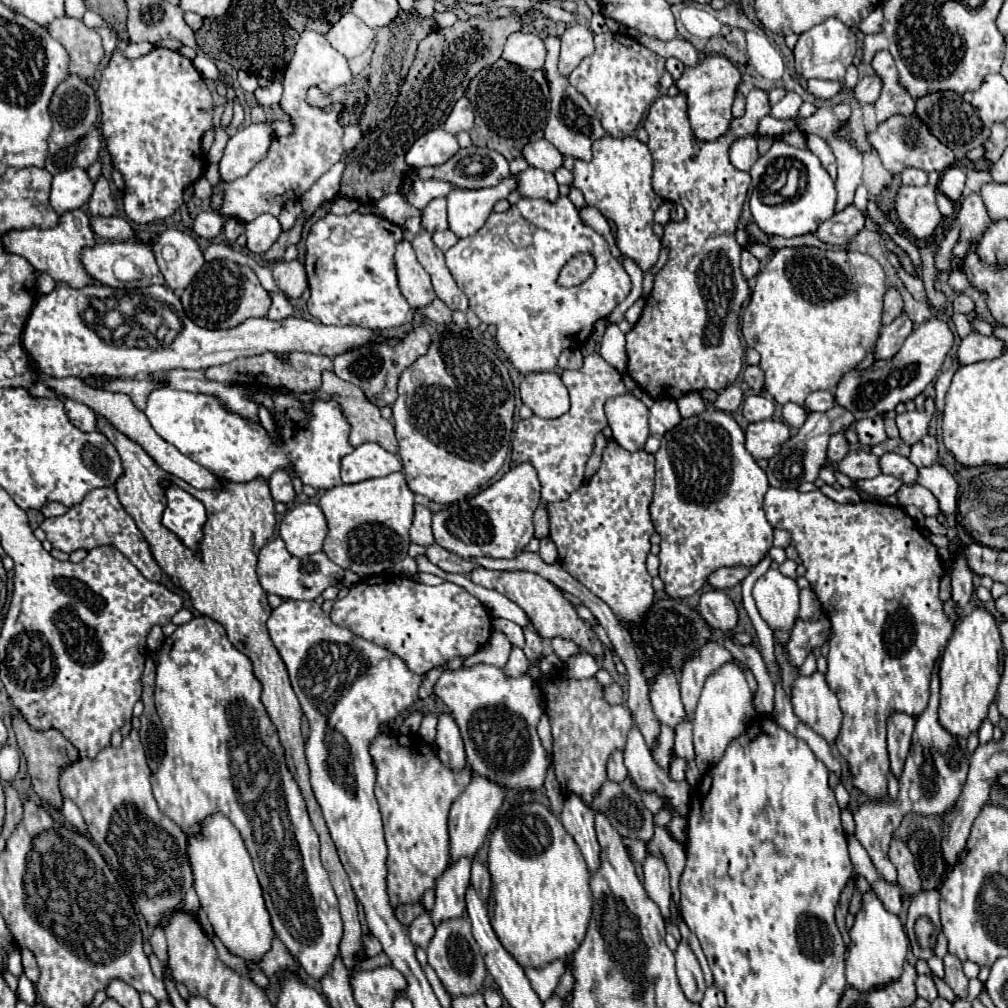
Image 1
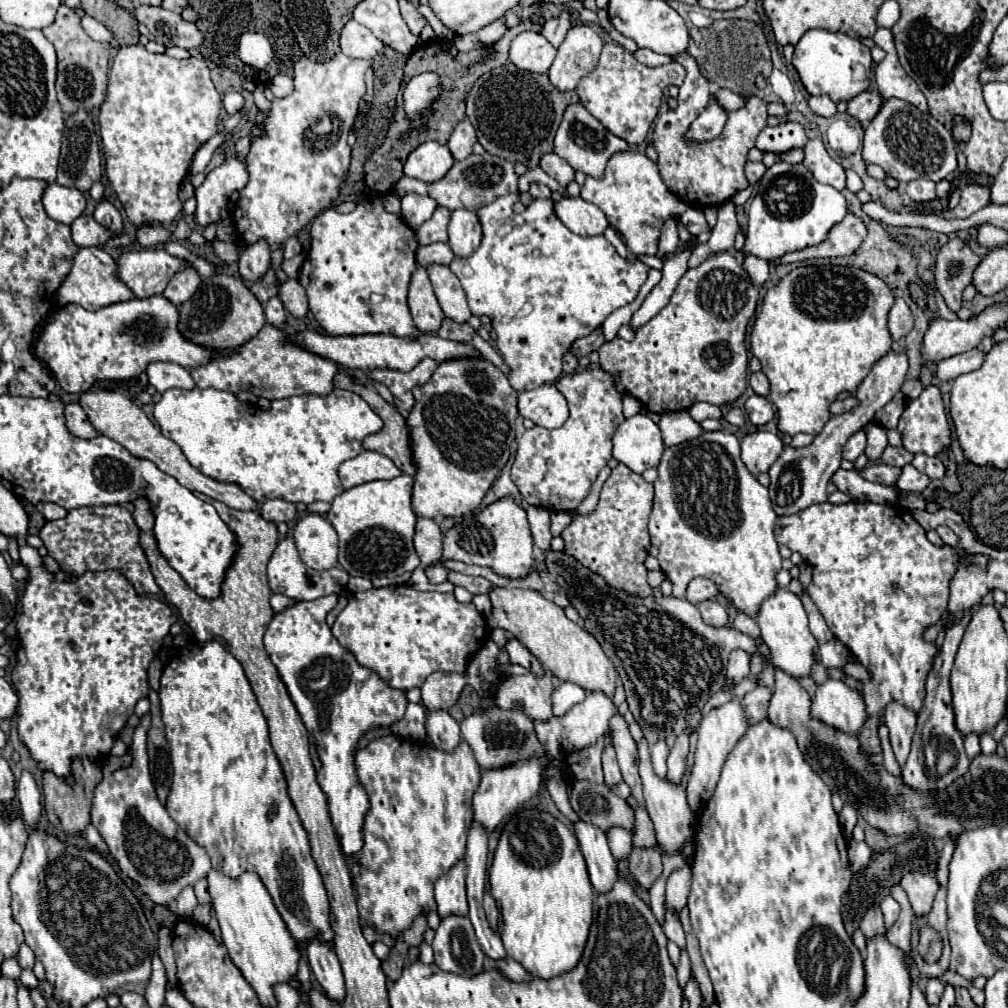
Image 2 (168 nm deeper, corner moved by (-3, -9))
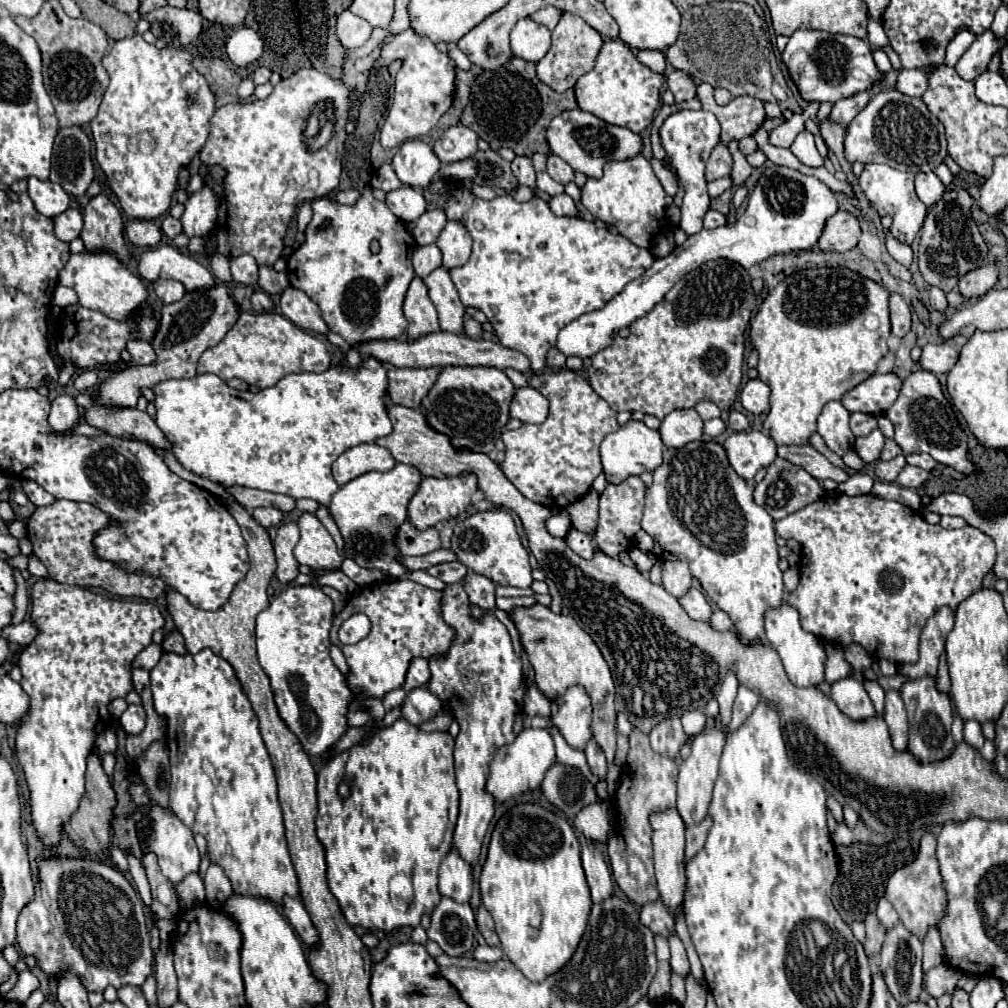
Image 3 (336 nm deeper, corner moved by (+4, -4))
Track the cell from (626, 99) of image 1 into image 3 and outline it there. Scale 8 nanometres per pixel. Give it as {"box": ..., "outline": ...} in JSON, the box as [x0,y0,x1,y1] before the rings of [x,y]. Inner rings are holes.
{"box":[574,39,664,133],"outline":[[[610,39],[604,43],[604,47],[598,55],[596,67],[576,81],[574,91],[576,91],[578,107],[582,111],[596,115],[598,119],[602,119],[610,125],[628,127],[628,129],[640,133],[654,119],[654,111],[660,103],[662,83],[664,83],[664,75],[654,73],[646,65],[642,65],[630,51],[630,47],[624,45],[622,41]]]}

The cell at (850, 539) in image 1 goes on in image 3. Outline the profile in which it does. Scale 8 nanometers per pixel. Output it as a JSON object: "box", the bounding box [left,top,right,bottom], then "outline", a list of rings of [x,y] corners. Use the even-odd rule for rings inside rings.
{"box":[776,495,996,665],"outline":[[[832,495],[832,497],[822,497],[816,503],[810,503],[808,507],[776,521],[776,533],[784,539],[796,539],[804,549],[802,549],[802,559],[800,559],[800,583],[796,587],[796,591],[788,593],[786,601],[788,605],[792,605],[794,609],[798,609],[800,615],[800,625],[804,631],[814,633],[816,637],[824,637],[824,641],[828,643],[836,643],[840,647],[846,647],[850,643],[858,643],[862,645],[870,655],[876,655],[876,659],[888,659],[896,665],[902,663],[916,663],[918,661],[918,641],[920,641],[920,631],[926,623],[926,619],[930,619],[940,607],[948,605],[950,609],[956,609],[960,601],[964,601],[968,595],[972,595],[974,591],[978,591],[982,587],[982,579],[984,575],[994,567],[996,561],[996,547],[990,535],[982,533],[976,527],[962,527],[962,529],[942,529],[940,525],[930,525],[918,511],[912,511],[910,507],[898,503],[898,501],[886,501],[874,495],[858,495],[858,497],[850,497],[850,495]]]}

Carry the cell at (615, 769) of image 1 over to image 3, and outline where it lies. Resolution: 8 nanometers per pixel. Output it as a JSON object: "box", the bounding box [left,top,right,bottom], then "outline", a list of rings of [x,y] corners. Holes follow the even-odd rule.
{"box":[584,739,608,779],"outline":[[[594,739],[588,741],[588,745],[586,745],[586,749],[584,749],[584,755],[586,755],[586,759],[588,759],[588,765],[590,765],[592,773],[594,773],[596,777],[604,779],[604,777],[606,777],[606,771],[608,771],[608,767],[606,767],[606,757],[604,757],[604,753],[600,751],[600,747],[598,747],[598,743],[596,743]]]}

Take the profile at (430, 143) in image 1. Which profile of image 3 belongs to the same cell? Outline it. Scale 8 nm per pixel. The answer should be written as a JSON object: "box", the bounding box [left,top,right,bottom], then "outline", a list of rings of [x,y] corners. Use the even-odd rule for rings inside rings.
{"box":[392,139,440,189],"outline":[[[412,139],[400,145],[398,153],[394,155],[392,167],[404,185],[414,189],[426,189],[440,169],[440,159],[436,159],[428,143]]]}

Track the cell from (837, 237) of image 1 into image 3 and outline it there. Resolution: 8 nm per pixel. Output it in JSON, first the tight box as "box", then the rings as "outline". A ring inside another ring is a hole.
{"box":[818,211,860,251],"outline":[[[838,211],[826,221],[826,229],[818,239],[822,251],[850,251],[860,239],[860,223],[852,213]]]}

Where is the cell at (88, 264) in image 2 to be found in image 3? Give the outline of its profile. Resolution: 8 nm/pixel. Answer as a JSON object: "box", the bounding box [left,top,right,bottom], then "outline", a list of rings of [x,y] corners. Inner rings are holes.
{"box":[60,251,148,329],"outline":[[[82,251],[78,255],[70,255],[70,261],[60,271],[60,285],[74,287],[80,299],[80,305],[86,309],[96,309],[112,319],[124,321],[130,325],[130,329],[138,329],[138,323],[134,317],[142,307],[148,307],[148,289],[144,281],[134,275],[126,265],[122,265],[114,255],[110,253],[88,253]]]}

